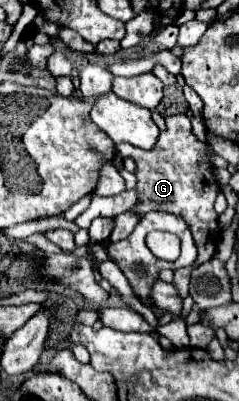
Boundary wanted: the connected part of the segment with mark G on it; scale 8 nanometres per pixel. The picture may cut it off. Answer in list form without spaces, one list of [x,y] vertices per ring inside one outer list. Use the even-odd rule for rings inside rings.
[[[184,114],[178,116],[168,116],[166,118],[166,130],[160,132],[158,138],[158,146],[154,150],[140,150],[134,148],[130,144],[118,144],[118,154],[124,158],[132,158],[136,162],[136,178],[138,178],[138,204],[130,210],[120,214],[118,218],[114,218],[114,230],[110,234],[112,242],[118,242],[122,238],[126,238],[136,222],[140,220],[140,214],[146,214],[150,210],[166,210],[166,212],[174,212],[178,216],[182,216],[194,236],[194,242],[198,246],[198,258],[194,262],[194,266],[186,266],[186,268],[178,268],[174,270],[174,286],[180,290],[182,298],[188,296],[188,284],[190,284],[190,272],[192,268],[196,268],[202,262],[208,262],[214,252],[216,252],[216,244],[218,244],[218,214],[214,212],[214,198],[218,194],[218,184],[214,178],[214,166],[212,166],[212,158],[210,158],[210,146],[202,144],[196,140],[196,136],[192,134],[190,128],[190,118]]]

